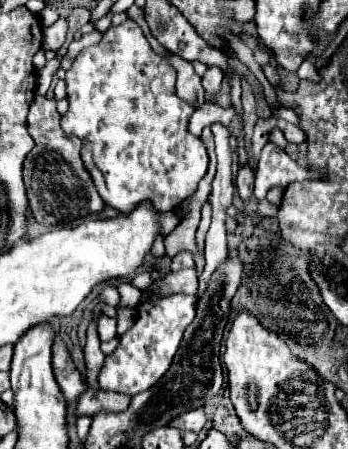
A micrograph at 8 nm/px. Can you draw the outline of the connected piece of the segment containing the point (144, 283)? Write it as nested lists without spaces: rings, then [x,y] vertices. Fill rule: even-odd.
[[[146,270],[141,274],[137,274],[135,279],[131,281],[131,284],[135,285],[139,290],[147,291],[153,282],[152,271]]]

